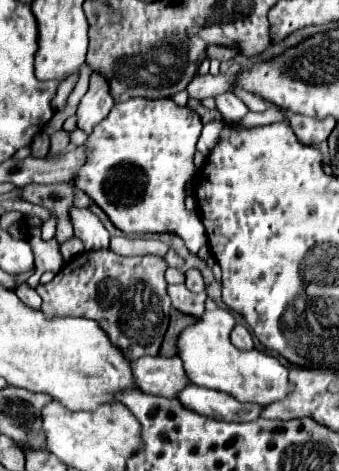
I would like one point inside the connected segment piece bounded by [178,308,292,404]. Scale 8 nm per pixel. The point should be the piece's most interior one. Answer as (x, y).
(210, 359)

